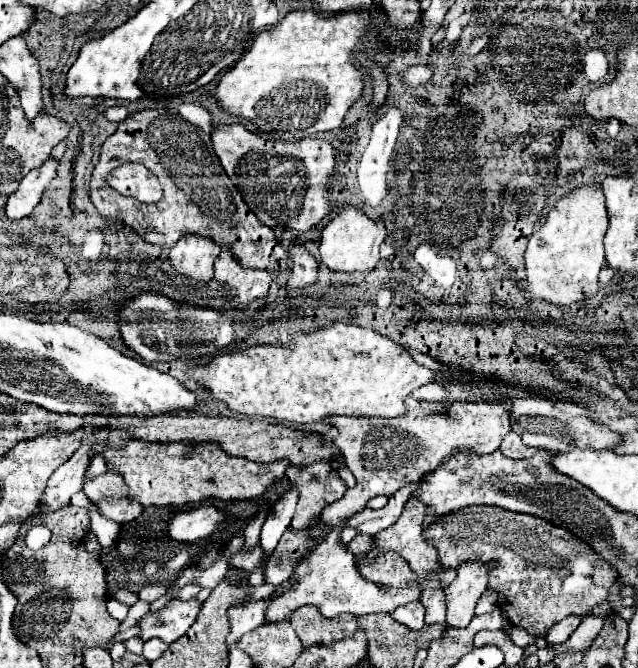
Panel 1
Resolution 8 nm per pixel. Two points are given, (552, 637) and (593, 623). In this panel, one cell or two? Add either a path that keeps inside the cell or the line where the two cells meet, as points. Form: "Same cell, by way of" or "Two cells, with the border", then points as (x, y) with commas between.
Two cells, with the border (549, 644), (566, 643), (573, 636), (578, 625), (580, 625), (581, 618)

